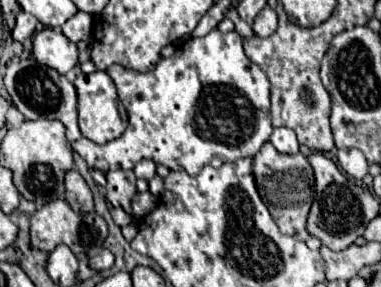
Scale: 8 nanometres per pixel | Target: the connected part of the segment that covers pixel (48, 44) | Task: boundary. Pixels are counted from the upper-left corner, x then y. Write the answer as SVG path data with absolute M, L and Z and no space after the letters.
M43 28L35 34L33 56L39 64L45 64L61 74L67 74L77 66L77 46L53 28Z

